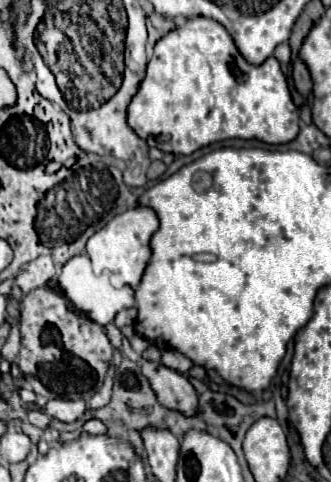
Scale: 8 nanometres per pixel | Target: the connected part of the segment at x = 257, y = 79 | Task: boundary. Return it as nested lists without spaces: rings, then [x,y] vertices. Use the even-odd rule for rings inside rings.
[[[191,18],[183,28],[169,32],[155,44],[155,56],[147,64],[147,76],[129,104],[127,118],[137,136],[159,150],[171,154],[191,154],[227,138],[255,138],[267,144],[287,144],[299,134],[300,110],[291,100],[289,86],[277,58],[269,56],[263,64],[251,66],[237,52],[233,38],[219,22],[209,18]],[[161,136],[169,136],[171,140],[157,142],[155,138]]]

